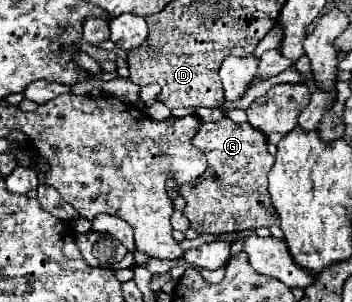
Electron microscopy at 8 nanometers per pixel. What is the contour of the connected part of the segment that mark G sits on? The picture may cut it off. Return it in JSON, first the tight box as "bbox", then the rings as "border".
{"bbox":[180,118,282,238],"border":[[[230,118],[214,124],[202,124],[194,136],[194,146],[206,154],[208,168],[195,184],[184,184],[180,193],[186,200],[184,214],[200,234],[238,234],[258,226],[270,228],[272,236],[282,238],[278,216],[270,204],[268,172],[274,156],[266,150],[266,136],[248,122],[238,126]]]}

